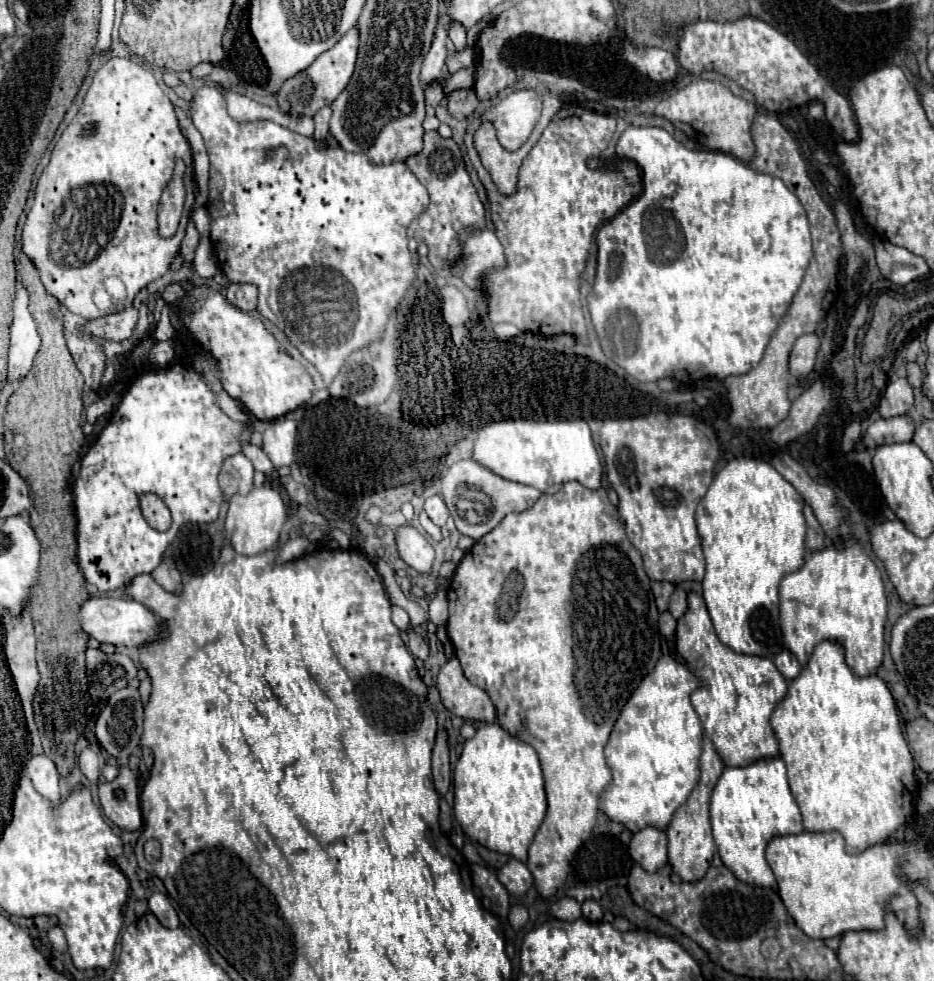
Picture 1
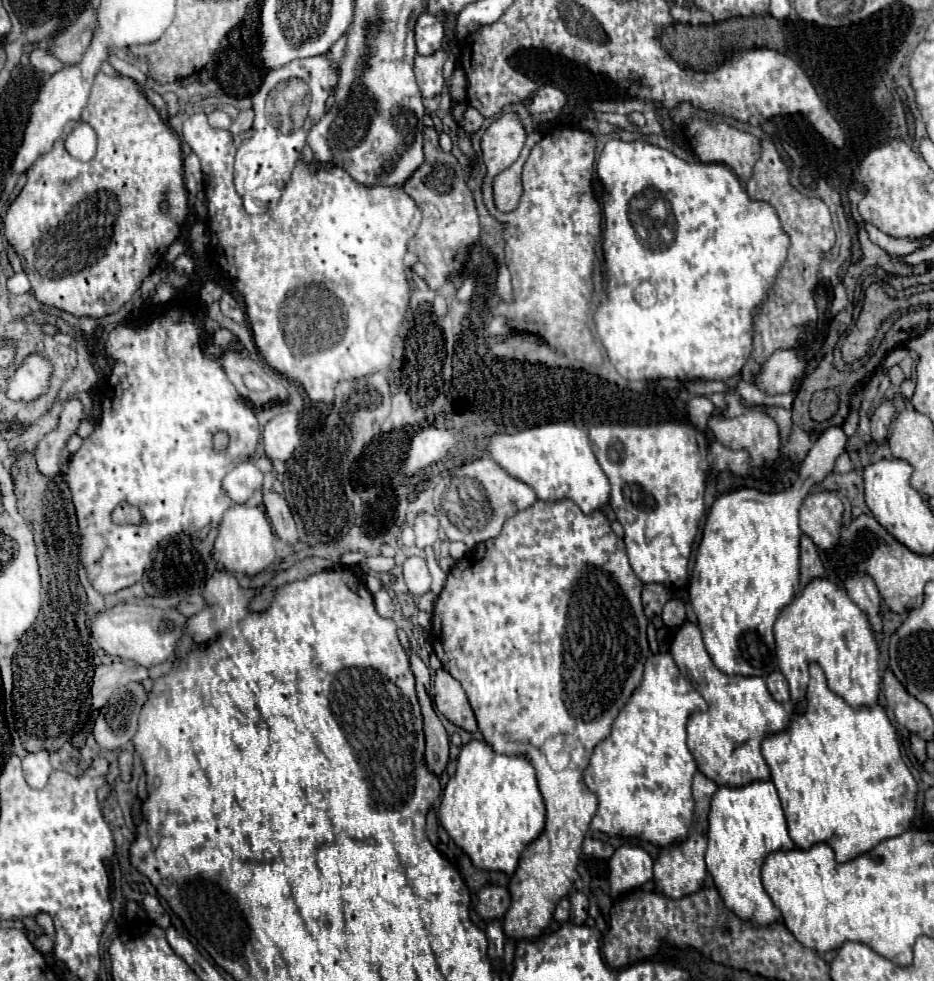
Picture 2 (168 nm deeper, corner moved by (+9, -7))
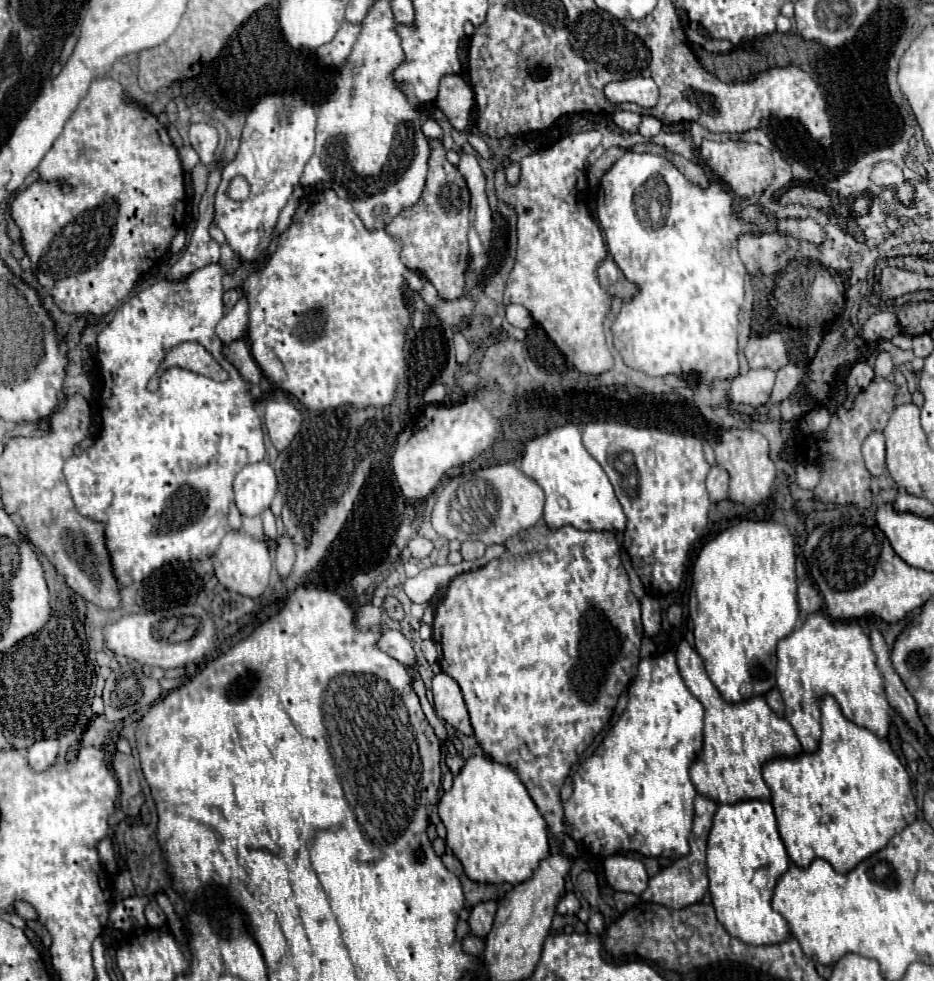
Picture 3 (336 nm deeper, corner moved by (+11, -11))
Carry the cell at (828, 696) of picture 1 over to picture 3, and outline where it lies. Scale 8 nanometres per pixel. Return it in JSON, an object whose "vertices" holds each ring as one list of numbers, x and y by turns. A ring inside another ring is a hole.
{"vertices":[[824,697,822,739,816,753,800,753,792,759,772,759,764,765,764,781,772,791,772,807,780,839,796,867,808,867,814,859,828,861,838,873,852,871,860,861,884,849,886,843,916,819,916,801,910,789,910,775,898,761,886,739,878,739,864,727,848,721,834,697]]}

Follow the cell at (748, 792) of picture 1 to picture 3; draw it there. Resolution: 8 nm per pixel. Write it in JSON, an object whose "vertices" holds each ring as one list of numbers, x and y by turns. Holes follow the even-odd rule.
{"vertices":[[740,801,734,805,718,805,714,815,714,823,708,835,708,879,710,879,710,895,718,921,726,927,726,931,744,943,750,945,778,945,790,937,790,927,786,919,772,909,772,893,778,879,788,871,790,859,784,849,784,843,778,835,778,825,774,817,774,809,768,801]]}

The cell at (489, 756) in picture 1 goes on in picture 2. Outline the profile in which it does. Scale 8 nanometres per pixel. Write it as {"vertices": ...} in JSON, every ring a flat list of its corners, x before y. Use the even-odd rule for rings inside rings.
{"vertices":[[486,741,466,743,460,749,458,769,444,789,438,817,476,867,512,875,524,847,544,829,546,811,534,767,526,757,496,753]]}

